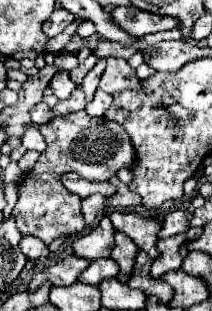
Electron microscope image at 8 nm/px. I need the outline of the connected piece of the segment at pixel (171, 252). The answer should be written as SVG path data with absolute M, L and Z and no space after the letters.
M178 234L172 238L162 238L162 240L158 240L156 246L160 250L160 256L152 262L150 276L160 278L162 274L166 274L170 270L178 270L184 260L184 254L186 254L186 236Z

